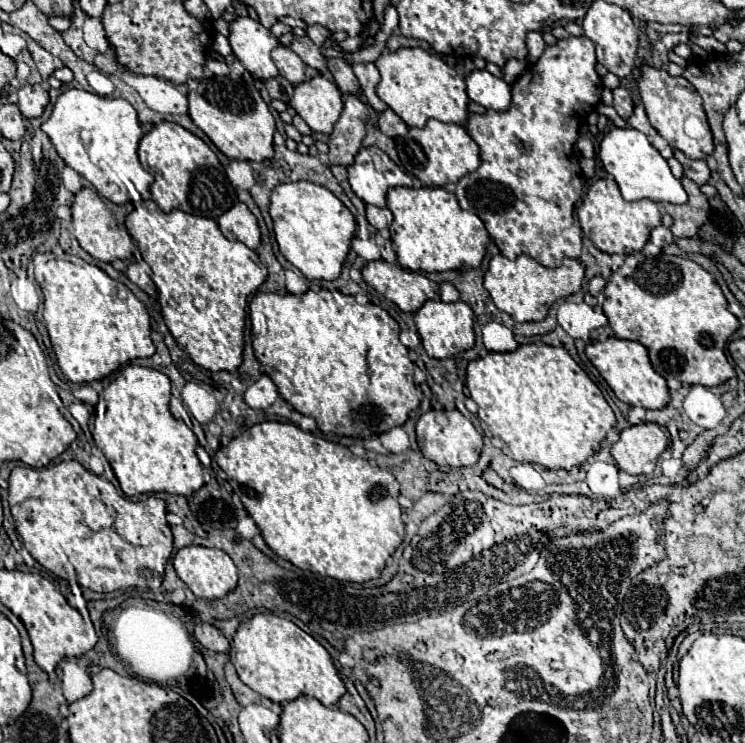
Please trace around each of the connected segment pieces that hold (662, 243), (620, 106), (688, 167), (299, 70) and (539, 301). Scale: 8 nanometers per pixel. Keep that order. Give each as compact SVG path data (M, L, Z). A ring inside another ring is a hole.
M660 225L660 227L652 229L650 241L652 241L654 245L658 245L658 247L666 247L666 245L674 243L674 235L670 233L670 229L666 229L666 227L662 227L662 225Z
M618 87L618 89L614 89L614 103L612 103L612 107L616 109L616 113L622 119L628 119L632 115L632 111L634 111L634 101L632 101L632 97L630 97L630 93L626 89Z
M674 151L674 157L682 163L684 173L686 173L696 185L704 185L704 183L708 183L708 179L710 179L710 169L708 169L708 165L706 165L704 159L694 161L694 159L686 157L686 155L680 153L680 151Z
M284 45L276 47L272 51L272 59L274 59L280 75L286 77L292 85L300 85L300 83L306 81L306 77L304 77L304 67L306 65L290 47L284 47Z
M496 255L492 257L490 267L484 275L484 287L500 311L508 313L514 321L528 323L528 321L542 321L548 315L548 309L552 307L554 301L578 293L582 279L584 267L580 265L578 259L564 259L560 267L548 269L528 255L520 255L514 261L506 259L504 255Z

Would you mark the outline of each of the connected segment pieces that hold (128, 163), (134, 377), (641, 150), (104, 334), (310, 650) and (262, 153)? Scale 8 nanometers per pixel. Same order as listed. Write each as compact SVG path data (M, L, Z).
M64 89L42 131L50 137L58 157L76 173L86 177L96 191L116 205L139 202L152 185L152 175L138 161L138 141L142 129L134 107L124 99L100 97L82 89Z
M126 365L118 377L99 394L98 403L94 409L94 443L108 459L120 489L124 495L134 497L142 493L176 493L190 497L204 485L204 467L196 457L196 435L186 427L184 421L176 421L168 409L170 403L170 379L150 367Z
M612 129L600 141L600 159L604 169L616 179L622 197L626 201L640 201L650 199L654 203L674 203L684 205L688 203L688 195L682 183L672 175L668 161L650 145L644 133L636 129Z
M36 253L36 255L34 255L34 275L36 275L36 283L40 285L40 289L42 289L42 293L44 293L44 325L46 325L46 329L48 329L50 339L52 339L52 349L54 349L54 355L56 355L56 359L58 359L58 367L60 367L60 371L66 375L68 381L72 381L72 383L92 383L92 381L96 381L96 379L108 377L108 375L114 373L120 365L124 365L124 363L128 363L128 361L132 361L132 359L152 357L152 355L154 355L156 347L154 347L154 343L152 343L152 339L150 339L150 315L148 315L146 307L142 305L142 301L138 301L136 295L134 295L126 285L114 281L114 279L108 277L102 269L98 269L96 265L86 263L84 259L80 259L80 257L76 257L76 255L72 255L72 259L58 259L54 253Z
M271 612L254 615L247 623L242 623L234 635L236 645L236 673L238 677L256 693L262 697L268 697L274 703L288 703L300 695L316 697L322 705L332 707L338 703L338 699L346 693L344 683L340 681L336 667L332 663L330 653L308 633L304 633L300 627L296 627L292 621L284 617L276 617Z
M210 77L202 79L196 89L188 93L192 121L210 137L210 141L228 157L228 159L244 159L244 161L264 161L272 157L274 143L272 135L276 131L274 117L256 91L242 81L234 81L232 77Z

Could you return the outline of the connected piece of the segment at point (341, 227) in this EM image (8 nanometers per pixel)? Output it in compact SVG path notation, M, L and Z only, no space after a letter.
M310 181L278 185L270 197L270 217L280 253L298 267L306 279L332 281L340 275L356 233L356 221L350 209L326 187Z

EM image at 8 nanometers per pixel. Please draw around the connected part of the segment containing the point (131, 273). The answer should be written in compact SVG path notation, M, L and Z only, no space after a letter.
M145 261L134 262L128 267L126 275L132 283L136 283L142 291L146 291L150 297L156 297L158 291L156 291L156 285L152 283L151 269Z

